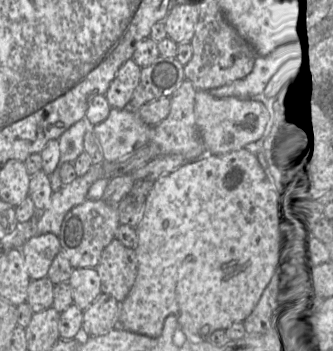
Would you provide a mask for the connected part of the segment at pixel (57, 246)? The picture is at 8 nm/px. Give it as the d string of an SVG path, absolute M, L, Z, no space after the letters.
M47 233L31 237L20 249L31 280L36 280L47 277L52 261L61 251L61 244L57 235Z

